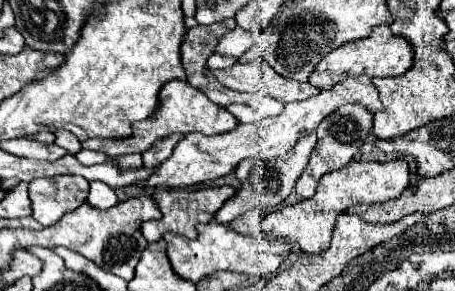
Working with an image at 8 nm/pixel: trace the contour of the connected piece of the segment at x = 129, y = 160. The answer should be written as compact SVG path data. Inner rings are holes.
M140 154L120 156L120 158L118 158L118 166L120 166L122 172L124 172L124 170L138 170L138 168L142 168L142 158L140 158Z

